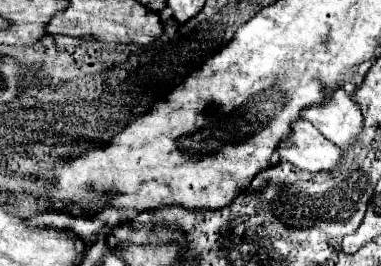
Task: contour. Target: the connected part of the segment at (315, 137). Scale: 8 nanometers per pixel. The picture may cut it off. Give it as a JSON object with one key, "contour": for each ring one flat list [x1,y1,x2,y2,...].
{"contour":[[302,118,290,124,290,134,276,146,276,154,280,160,308,172,332,170,342,158,342,150]]}

